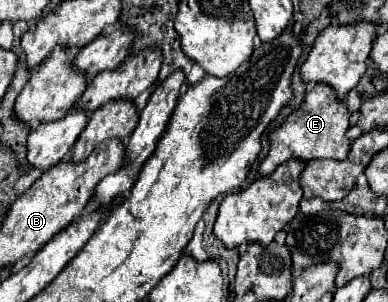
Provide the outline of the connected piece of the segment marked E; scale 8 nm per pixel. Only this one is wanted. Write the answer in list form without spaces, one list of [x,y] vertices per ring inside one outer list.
[[[318,82],[316,90],[308,90],[304,104],[300,110],[296,110],[292,116],[286,118],[286,122],[270,136],[270,152],[264,158],[260,166],[260,176],[272,174],[280,164],[288,162],[290,158],[302,158],[302,160],[312,160],[312,158],[332,158],[332,160],[346,160],[350,152],[350,140],[346,136],[350,128],[350,112],[344,102],[338,100],[336,92],[328,86]]]

